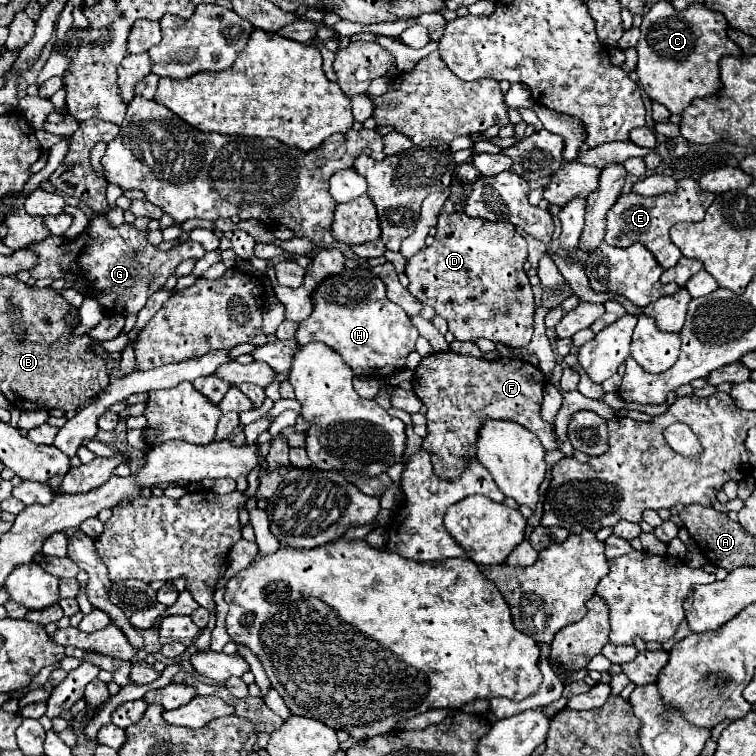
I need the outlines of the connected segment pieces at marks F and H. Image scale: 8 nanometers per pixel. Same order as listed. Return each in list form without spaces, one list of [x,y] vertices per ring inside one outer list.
[[[439,352],[439,354],[429,354],[427,358],[421,360],[421,364],[415,368],[415,376],[411,380],[415,394],[419,400],[427,406],[427,432],[429,436],[423,440],[423,448],[433,452],[433,466],[437,476],[453,480],[457,478],[471,456],[475,456],[475,436],[485,420],[513,420],[519,422],[521,426],[529,428],[533,434],[539,436],[543,442],[545,450],[555,450],[557,442],[553,436],[551,424],[547,424],[539,410],[541,410],[541,400],[543,400],[543,388],[545,388],[545,376],[535,368],[533,364],[519,360],[519,358],[495,358],[495,360],[485,360],[485,358],[473,358],[473,356],[461,356],[453,352]]]
[[[355,268],[327,278],[317,288],[313,302],[313,314],[301,322],[295,334],[299,344],[327,344],[343,356],[357,376],[377,374],[377,378],[385,378],[393,370],[405,368],[405,358],[415,350],[419,332],[413,328],[409,316],[387,298],[385,284],[369,268]]]

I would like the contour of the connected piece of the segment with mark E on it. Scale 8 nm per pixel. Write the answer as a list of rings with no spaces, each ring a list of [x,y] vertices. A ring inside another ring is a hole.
[[[683,178],[677,182],[675,192],[667,192],[663,196],[643,198],[641,194],[623,194],[617,198],[615,206],[607,212],[607,228],[605,242],[611,246],[627,248],[635,242],[641,242],[661,264],[661,268],[671,268],[681,258],[679,248],[669,238],[669,228],[677,222],[699,222],[705,216],[705,210],[711,206],[713,194],[699,188],[693,178]]]

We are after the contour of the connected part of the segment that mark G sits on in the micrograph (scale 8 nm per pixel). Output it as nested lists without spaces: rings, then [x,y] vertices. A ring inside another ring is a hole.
[[[95,216],[89,220],[87,228],[73,240],[65,236],[49,236],[43,242],[29,244],[39,256],[35,268],[29,270],[31,278],[63,278],[65,282],[83,280],[89,282],[85,286],[85,296],[95,298],[105,312],[115,314],[137,314],[149,300],[149,296],[161,290],[167,278],[175,272],[175,268],[189,258],[203,258],[205,250],[199,242],[187,240],[179,248],[171,252],[163,252],[147,240],[149,230],[137,230],[133,224],[125,222],[121,226],[111,226],[105,216]]]

